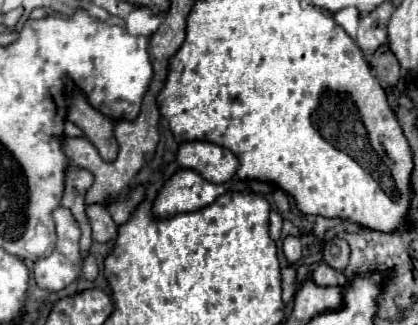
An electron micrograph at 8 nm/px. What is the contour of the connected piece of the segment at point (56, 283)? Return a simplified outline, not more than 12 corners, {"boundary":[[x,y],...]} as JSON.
{"boundary":[[58,207],[56,247],[34,263],[36,283],[48,291],[80,275],[80,225]]}

